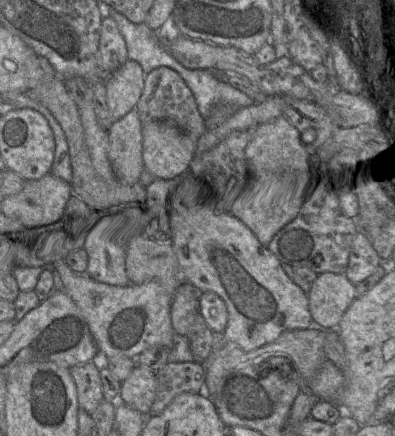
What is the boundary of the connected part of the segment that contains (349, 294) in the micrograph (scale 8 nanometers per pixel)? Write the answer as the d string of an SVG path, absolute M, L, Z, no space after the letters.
M319 274L308 293L313 324L324 330L337 329L343 314L356 298L355 288L344 274Z

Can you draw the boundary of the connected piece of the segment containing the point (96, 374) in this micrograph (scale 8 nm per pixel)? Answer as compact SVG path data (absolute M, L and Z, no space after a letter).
M98 356L70 369L77 388L79 408L93 415L104 400Z

